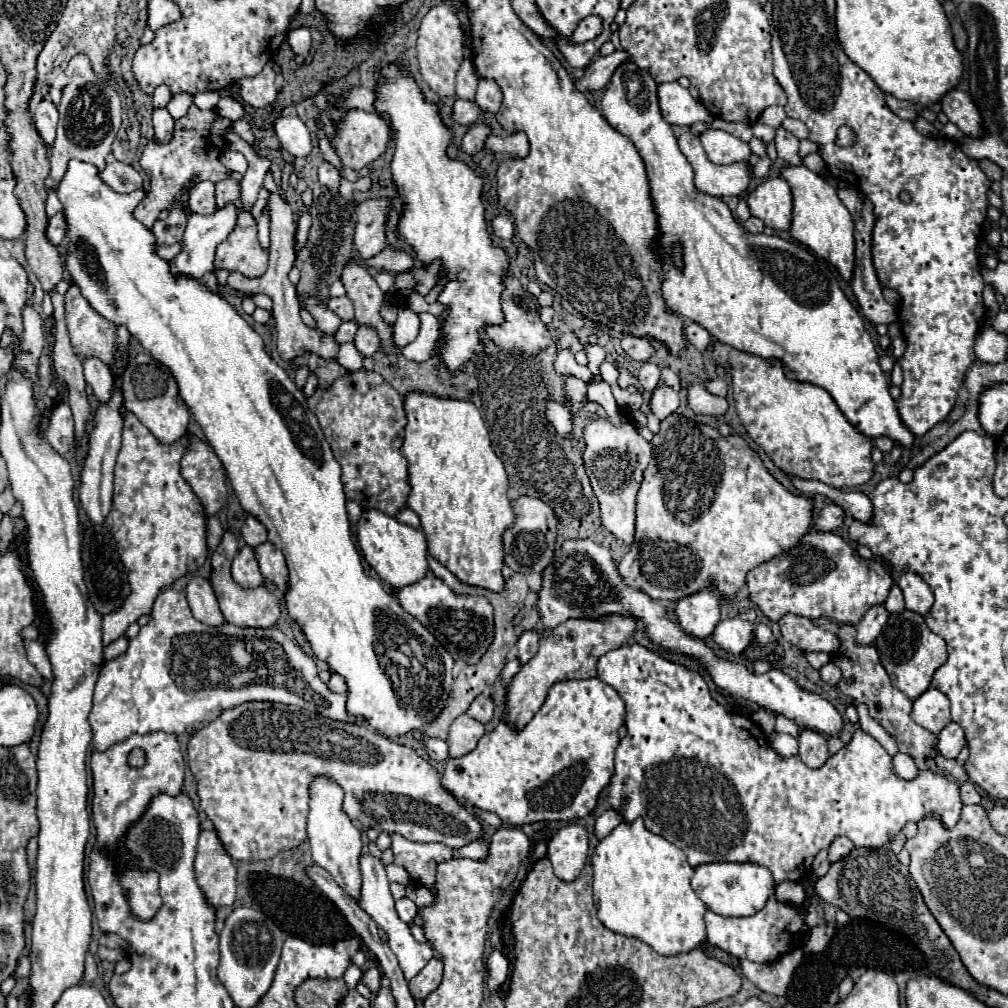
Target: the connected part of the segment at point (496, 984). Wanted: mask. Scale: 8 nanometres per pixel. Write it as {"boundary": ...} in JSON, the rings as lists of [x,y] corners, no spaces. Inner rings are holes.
{"boundary":[[[494,950],[488,956],[486,966],[488,966],[488,988],[490,990],[498,990],[502,986],[502,982],[508,978],[510,962],[508,962],[508,958],[500,950]]]}

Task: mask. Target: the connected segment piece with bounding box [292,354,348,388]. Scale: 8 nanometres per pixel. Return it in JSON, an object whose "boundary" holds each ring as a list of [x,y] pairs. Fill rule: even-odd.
{"boundary":[[[304,354],[292,362],[294,368],[298,368],[300,364],[308,364],[308,368],[318,374],[318,388],[326,388],[336,378],[348,374],[348,370],[344,370],[336,360],[324,360],[316,354]]]}

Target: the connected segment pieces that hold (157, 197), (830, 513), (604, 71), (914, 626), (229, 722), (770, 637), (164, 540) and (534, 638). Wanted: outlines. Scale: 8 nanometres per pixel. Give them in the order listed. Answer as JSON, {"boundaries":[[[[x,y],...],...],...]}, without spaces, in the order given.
{"boundaries":[[[[192,104],[188,114],[176,120],[174,136],[172,136],[170,142],[158,142],[156,138],[148,140],[148,144],[144,146],[142,156],[140,156],[140,166],[142,166],[142,170],[146,170],[146,174],[150,178],[150,192],[140,202],[140,206],[134,210],[134,216],[142,224],[152,228],[154,220],[158,218],[158,214],[164,208],[170,210],[172,206],[176,206],[176,198],[182,202],[184,210],[190,214],[190,210],[188,210],[188,190],[196,182],[202,182],[202,180],[220,182],[220,180],[226,180],[226,178],[238,182],[242,180],[242,174],[230,172],[220,162],[220,152],[224,150],[224,132],[228,132],[228,128],[232,128],[232,122],[228,118],[218,116],[216,110],[200,110]]],[[[828,504],[820,510],[816,520],[816,530],[820,532],[836,532],[844,524],[844,510],[838,504]]],[[[616,50],[608,56],[598,56],[584,72],[584,76],[580,80],[576,80],[576,88],[582,90],[582,92],[588,92],[588,90],[602,90],[604,86],[607,86],[612,78],[612,72],[624,64],[624,62],[630,62],[632,56],[628,56],[628,52],[624,50]]],[[[906,608],[898,614],[890,614],[886,624],[888,628],[876,638],[874,646],[878,648],[882,666],[886,668],[894,688],[902,690],[910,700],[914,700],[930,688],[934,670],[946,662],[946,656],[948,656],[946,642],[934,632],[930,632],[922,614],[916,614]]],[[[246,702],[222,712],[214,722],[200,728],[188,742],[190,770],[198,782],[200,806],[214,822],[224,850],[234,860],[272,858],[280,850],[292,850],[306,840],[308,786],[316,774],[336,780],[344,792],[344,812],[358,830],[376,828],[398,832],[412,842],[440,842],[448,848],[462,848],[484,836],[480,818],[462,806],[452,792],[442,786],[440,772],[414,748],[396,744],[368,726],[336,722],[316,712],[288,704]]],[[[758,624],[756,626],[756,640],[760,642],[760,644],[770,644],[770,642],[776,642],[776,636],[772,634],[772,630],[770,630],[770,626],[768,624]]],[[[134,414],[124,418],[122,448],[114,468],[112,510],[104,524],[116,540],[132,592],[116,612],[104,616],[104,644],[126,634],[132,622],[148,614],[162,588],[200,570],[206,562],[206,512],[180,474],[180,460],[188,444],[190,438],[182,436],[174,444],[160,444],[158,448],[156,436]]],[[[528,630],[528,632],[522,632],[520,634],[520,640],[518,640],[518,660],[520,664],[526,664],[536,652],[538,652],[538,642],[540,642],[540,634]]]]}

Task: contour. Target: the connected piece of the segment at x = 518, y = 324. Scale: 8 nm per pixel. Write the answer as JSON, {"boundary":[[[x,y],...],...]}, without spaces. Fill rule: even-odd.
{"boundary":[[[508,272],[504,274],[502,312],[504,312],[504,324],[496,324],[496,326],[484,328],[486,336],[490,340],[494,340],[500,348],[522,350],[522,352],[528,352],[528,354],[538,354],[542,348],[546,348],[552,342],[550,332],[546,330],[544,322],[538,316],[538,306],[534,304],[532,296],[522,288],[522,284],[518,282],[518,278],[514,274],[508,274]]]}

